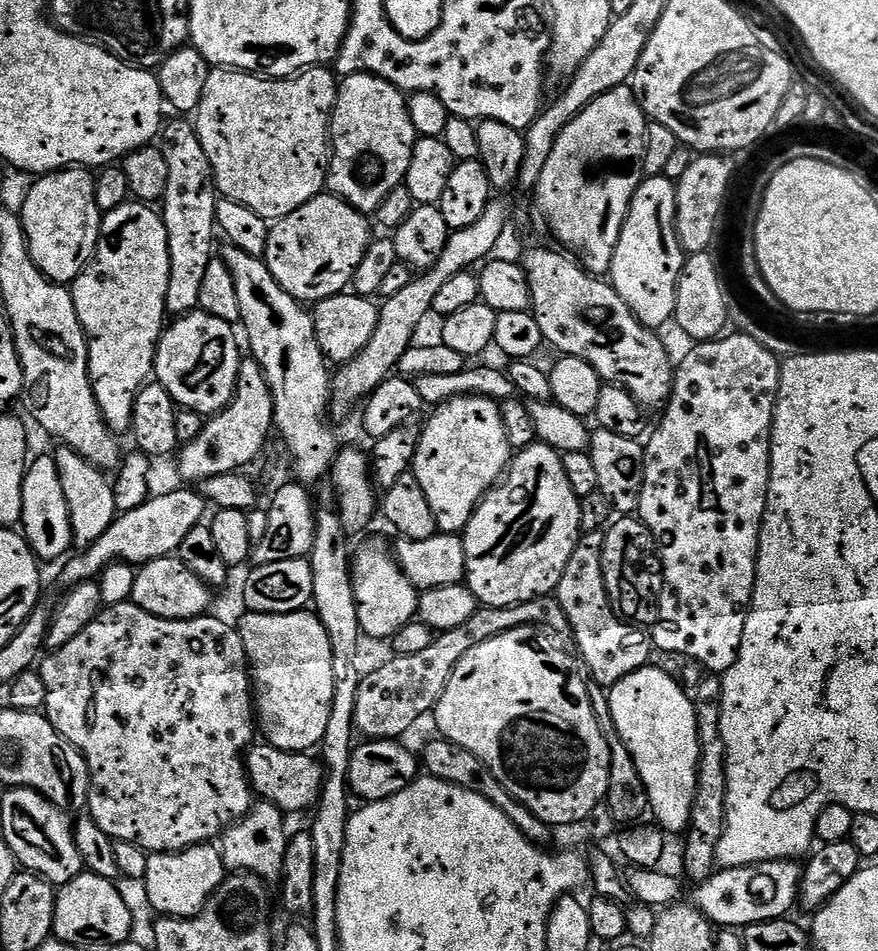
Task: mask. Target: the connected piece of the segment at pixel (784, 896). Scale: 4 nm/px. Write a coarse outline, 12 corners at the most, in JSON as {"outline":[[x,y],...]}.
{"outline":[[796,860],[721,867],[697,887],[712,925],[743,930],[797,907]]}

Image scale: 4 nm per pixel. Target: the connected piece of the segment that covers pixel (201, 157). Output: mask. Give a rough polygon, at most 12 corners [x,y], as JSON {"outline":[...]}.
{"outline":[[195,123],[158,137],[170,179],[166,313],[200,307],[216,248],[216,180]]}

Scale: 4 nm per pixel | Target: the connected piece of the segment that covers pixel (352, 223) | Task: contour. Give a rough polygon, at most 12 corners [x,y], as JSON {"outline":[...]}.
{"outline":[[315,196],[269,227],[262,259],[295,300],[341,295],[368,220]]}

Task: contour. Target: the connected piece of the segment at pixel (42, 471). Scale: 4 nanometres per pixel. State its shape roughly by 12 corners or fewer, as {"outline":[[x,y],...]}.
{"outline":[[55,455],[24,470],[19,527],[37,561],[73,551]]}

